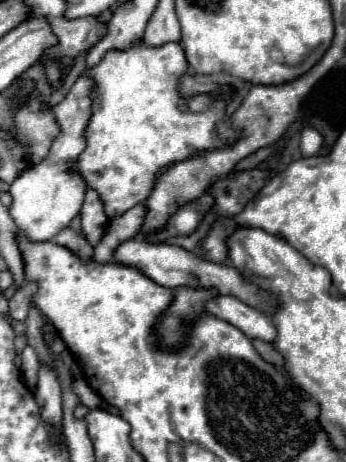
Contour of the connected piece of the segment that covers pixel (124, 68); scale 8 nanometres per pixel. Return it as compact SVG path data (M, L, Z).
M143 42L131 50L111 50L105 54L99 66L89 70L89 76L95 78L97 88L93 90L93 116L85 130L87 148L79 158L79 172L83 174L89 188L95 188L105 204L109 218L127 212L131 206L145 202L153 184L155 174L161 166L203 154L207 150L221 148L223 142L233 142L235 132L225 118L225 102L209 94L195 96L187 102L189 110L179 110L181 96L177 92L177 78L187 72L187 60L181 50L181 44L165 44L161 48L147 48Z

